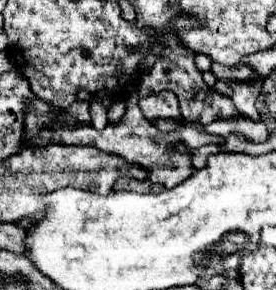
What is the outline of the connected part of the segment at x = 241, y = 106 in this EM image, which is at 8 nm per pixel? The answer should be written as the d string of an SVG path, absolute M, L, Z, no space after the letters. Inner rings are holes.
M218 80L214 86L212 86L214 92L220 92L224 96L228 96L236 110L242 114L242 116L250 116L252 120L260 120L260 114L258 116L252 116L254 114L254 102L258 100L260 96L260 80L258 82L248 82L248 84L242 84L242 82L224 82L224 80Z

